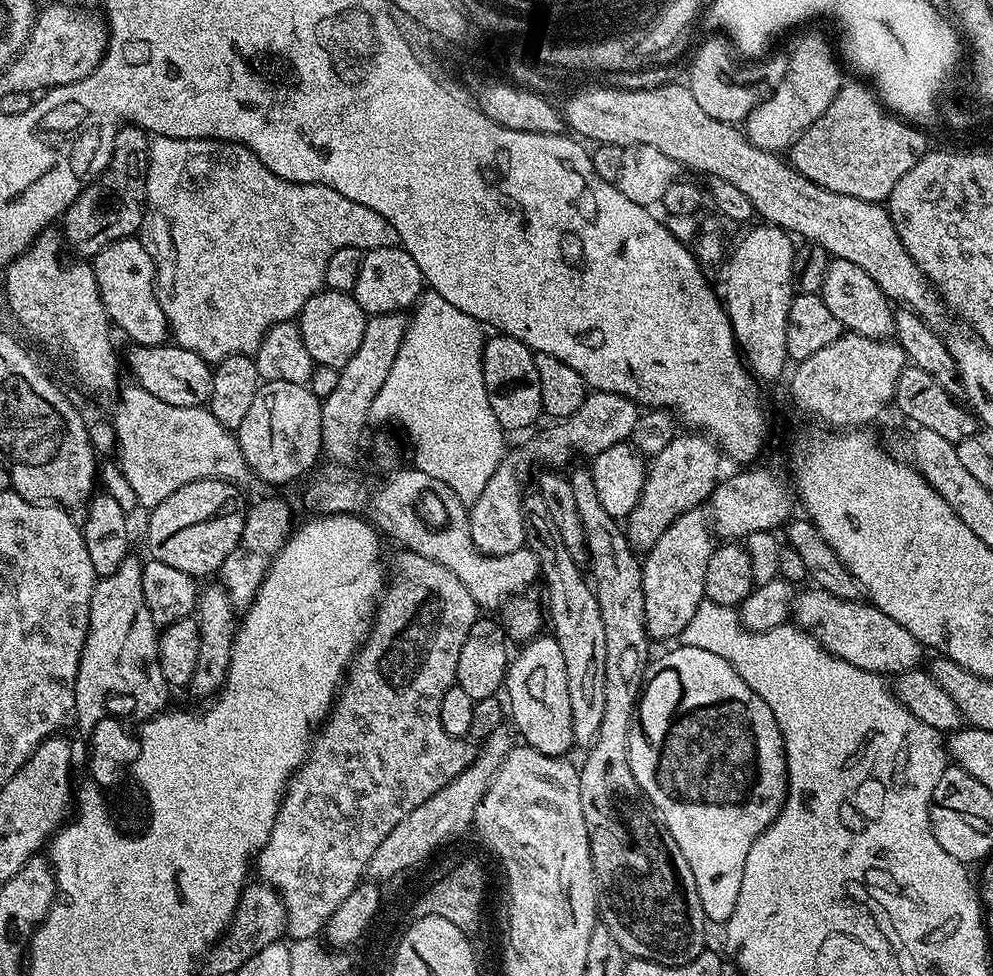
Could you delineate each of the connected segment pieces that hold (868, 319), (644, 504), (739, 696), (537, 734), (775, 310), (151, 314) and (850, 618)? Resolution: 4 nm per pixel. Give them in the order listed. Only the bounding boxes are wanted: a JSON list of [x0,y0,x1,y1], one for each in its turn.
[[820,259,896,340],[626,434,722,550],[628,643,788,926],[506,634,574,756],[722,222,796,381],[90,239,169,342],[792,586,926,678]]

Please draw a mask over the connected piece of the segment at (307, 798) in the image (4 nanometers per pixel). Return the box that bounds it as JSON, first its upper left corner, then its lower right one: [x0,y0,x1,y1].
[254,550,478,940]

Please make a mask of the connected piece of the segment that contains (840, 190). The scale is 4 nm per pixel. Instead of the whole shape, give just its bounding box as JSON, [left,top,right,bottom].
[790,83,930,202]

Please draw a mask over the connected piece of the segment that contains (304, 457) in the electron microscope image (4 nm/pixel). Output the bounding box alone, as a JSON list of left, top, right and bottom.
[238,380,324,484]

